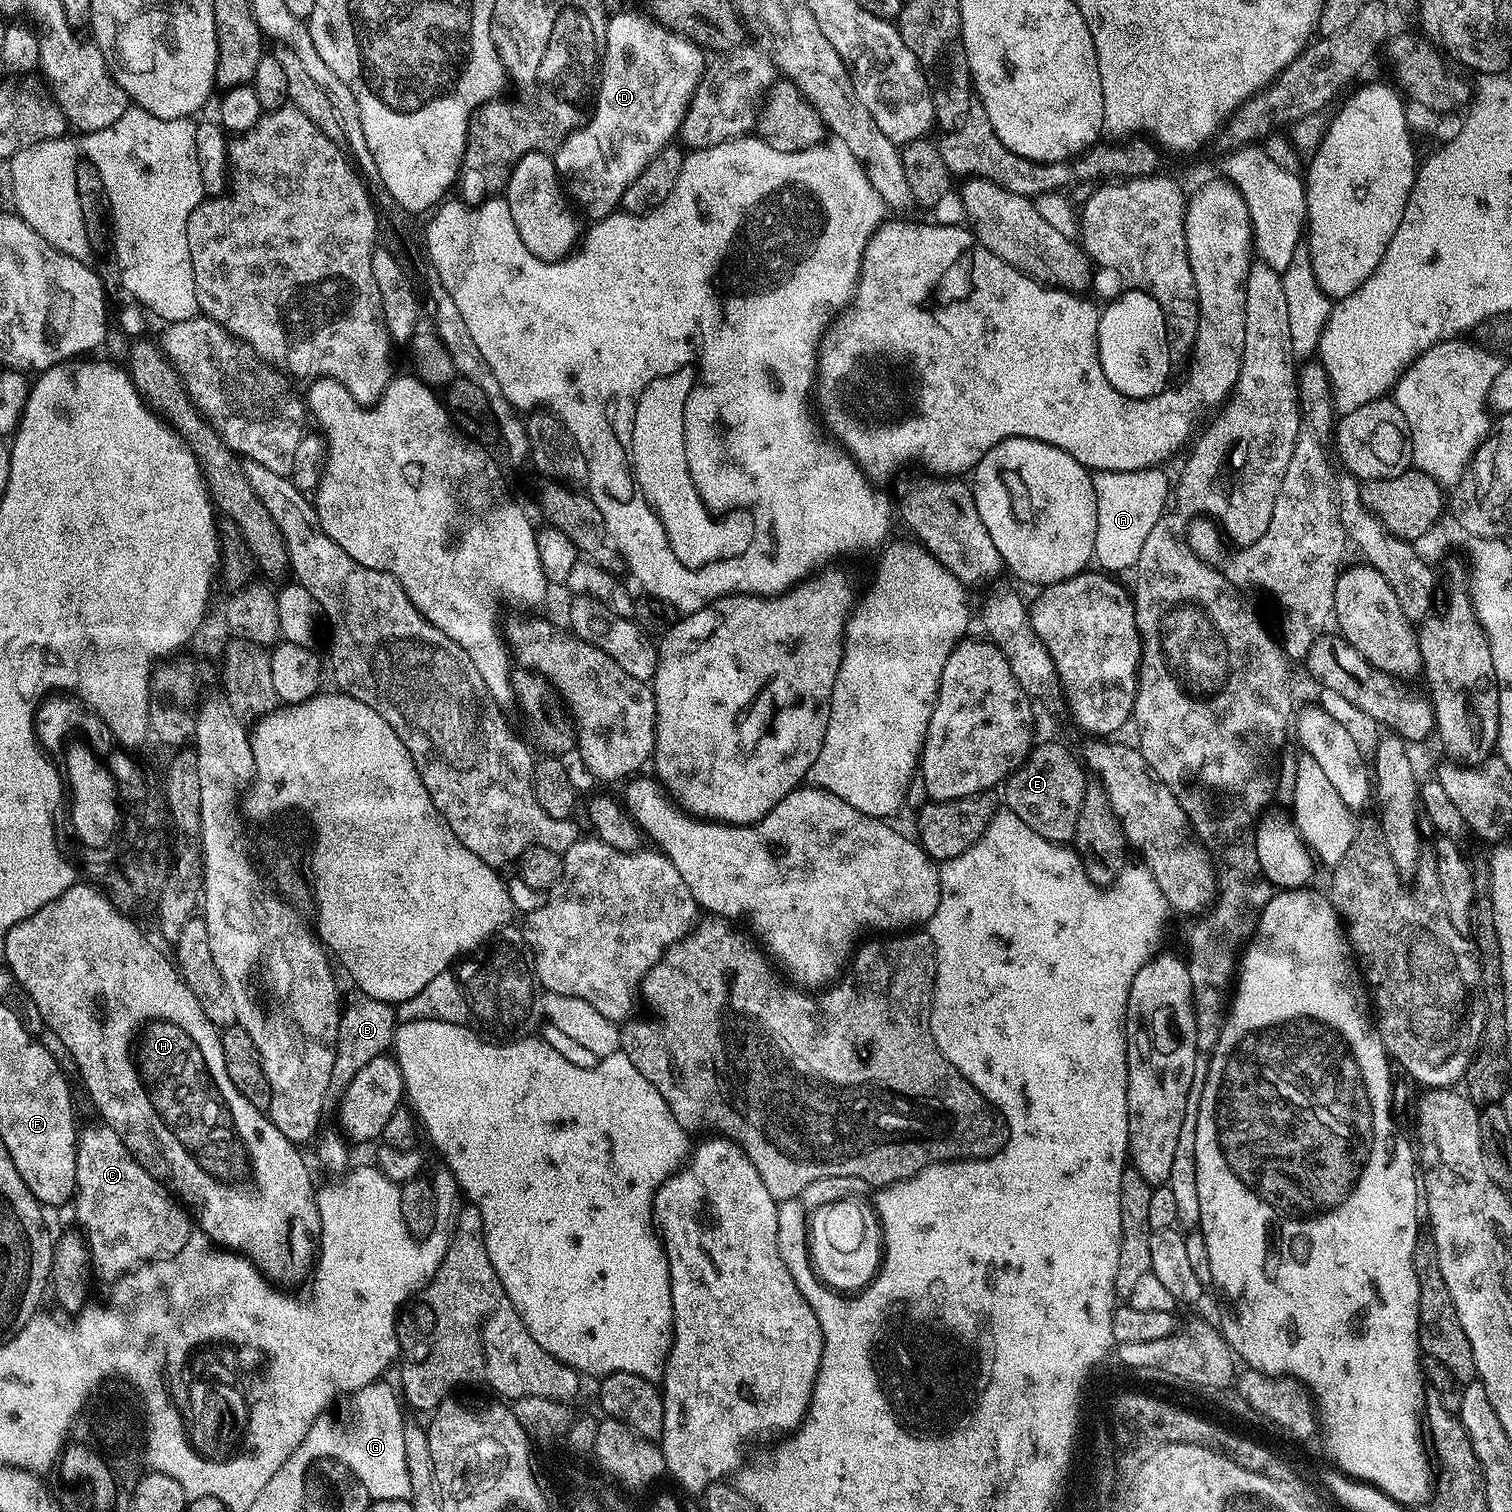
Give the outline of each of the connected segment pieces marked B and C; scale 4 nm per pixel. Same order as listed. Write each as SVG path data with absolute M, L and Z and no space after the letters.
M360 998L357 1004L343 1009L340 1018L340 1036L336 1040L334 1054L334 1074L330 1074L330 1086L326 1090L326 1102L322 1102L325 1114L335 1113L340 1107L340 1100L344 1096L346 1086L375 1056L385 1055L393 1047L397 1026L396 1009L393 1005L381 1000Z
M105 1124L84 1127L77 1135L76 1143L76 1216L80 1219L86 1233L88 1249L92 1252L92 1263L106 1275L115 1277L131 1269L139 1268L154 1260L165 1260L167 1256L178 1254L182 1246L191 1238L194 1231L193 1221L175 1196L165 1184L150 1175L136 1159L132 1152L113 1128Z

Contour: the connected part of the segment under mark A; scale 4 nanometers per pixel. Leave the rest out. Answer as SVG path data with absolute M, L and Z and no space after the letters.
M1147 466L1132 471L1104 471L1097 472L1092 477L1092 485L1096 491L1096 505L1098 506L1098 526L1094 534L1094 560L1105 573L1120 574L1135 569L1138 558L1142 554L1142 546L1146 546L1146 537L1150 530L1164 515L1166 505L1170 500L1170 480L1168 476L1156 466Z

